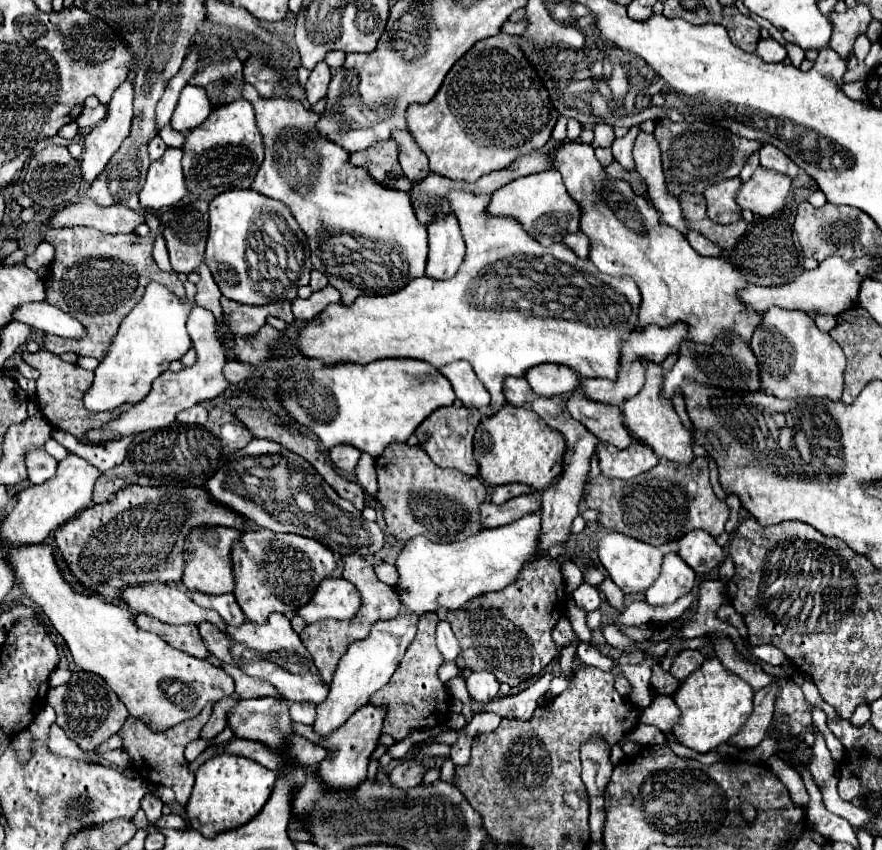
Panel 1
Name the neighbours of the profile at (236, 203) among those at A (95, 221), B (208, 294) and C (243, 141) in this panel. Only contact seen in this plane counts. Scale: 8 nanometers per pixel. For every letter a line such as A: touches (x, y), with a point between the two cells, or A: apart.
A: apart
B: touches (213, 277)
C: touches (228, 190)

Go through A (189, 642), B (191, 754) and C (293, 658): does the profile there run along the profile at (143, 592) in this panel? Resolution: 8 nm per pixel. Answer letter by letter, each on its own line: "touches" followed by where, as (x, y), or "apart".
A: touches (165, 621)
B: apart
C: touches (212, 623)

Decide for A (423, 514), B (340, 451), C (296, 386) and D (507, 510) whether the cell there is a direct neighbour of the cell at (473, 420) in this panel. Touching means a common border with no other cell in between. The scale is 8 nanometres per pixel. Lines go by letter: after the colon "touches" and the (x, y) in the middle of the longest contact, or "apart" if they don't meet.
A: touches (442, 466)
B: apart
C: touches (430, 414)
D: apart

